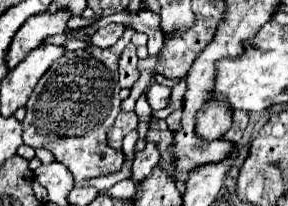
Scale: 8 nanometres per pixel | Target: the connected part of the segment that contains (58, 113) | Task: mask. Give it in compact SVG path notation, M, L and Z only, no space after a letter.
M133 30L125 34L111 48L87 46L85 50L65 52L51 68L41 76L27 102L27 114L23 120L23 140L31 148L49 150L57 162L61 162L75 180L87 180L103 174L111 174L121 168L123 152L113 152L105 144L107 130L113 126L121 112L117 62L123 48L131 42Z

